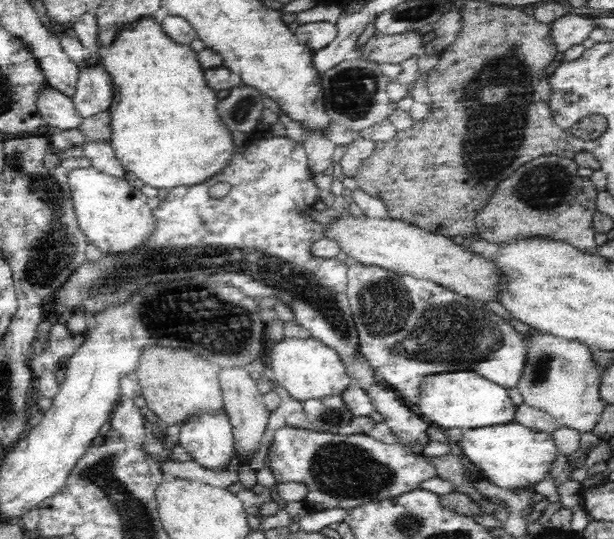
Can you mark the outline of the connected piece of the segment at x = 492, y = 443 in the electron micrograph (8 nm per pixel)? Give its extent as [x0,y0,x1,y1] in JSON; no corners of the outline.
[461,420,557,492]

